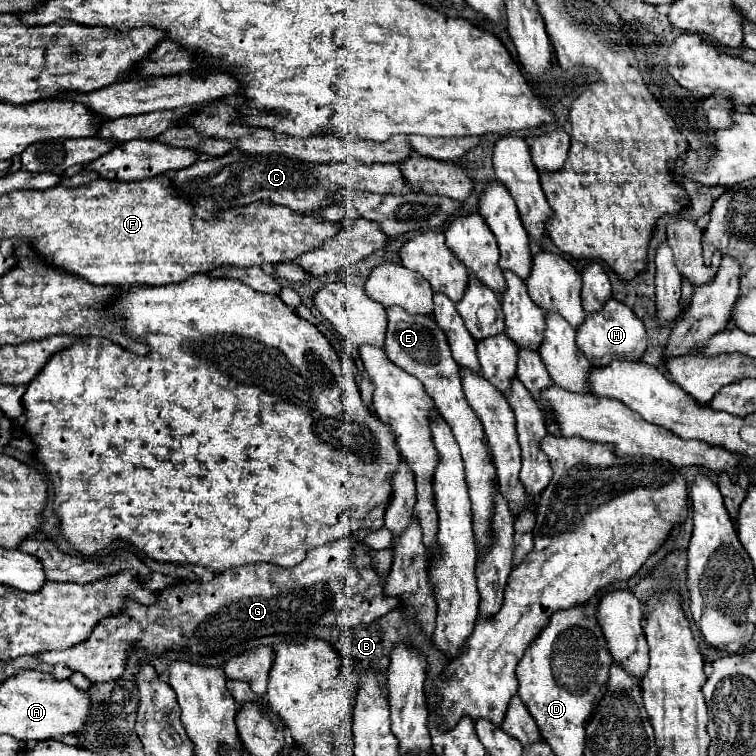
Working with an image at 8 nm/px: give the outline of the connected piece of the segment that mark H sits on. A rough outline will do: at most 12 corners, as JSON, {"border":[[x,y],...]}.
{"border":[[609,300],[577,328],[577,346],[595,368],[639,362],[645,326]]}

